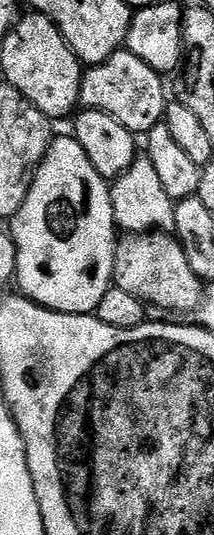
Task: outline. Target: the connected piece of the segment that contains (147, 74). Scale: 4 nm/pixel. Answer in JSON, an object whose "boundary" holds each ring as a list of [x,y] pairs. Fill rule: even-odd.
{"boundary":[[[125,47],[119,49],[105,63],[92,65],[84,72],[79,100],[83,109],[113,115],[121,127],[136,135],[146,135],[153,127],[164,124],[169,96],[163,86],[164,74],[158,73],[145,59],[137,59]]]}

